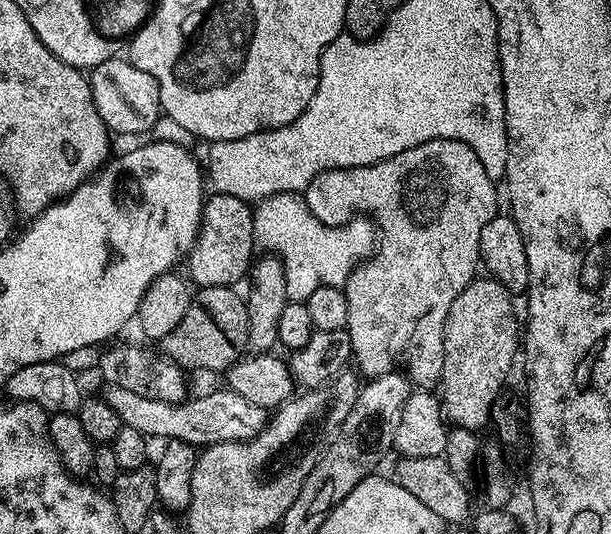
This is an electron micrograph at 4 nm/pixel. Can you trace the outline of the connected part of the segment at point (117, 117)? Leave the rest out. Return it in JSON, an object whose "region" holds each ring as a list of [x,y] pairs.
{"region":[[[111,55],[89,71],[88,79],[96,110],[110,132],[123,135],[146,134],[161,116],[161,100],[155,77],[135,67],[128,58]]]}

